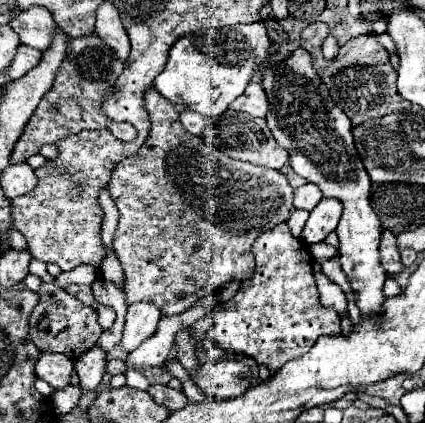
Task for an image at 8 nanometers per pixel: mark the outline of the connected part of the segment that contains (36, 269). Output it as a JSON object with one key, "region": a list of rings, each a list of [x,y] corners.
{"region":[[[31,260],[31,266],[29,266],[29,272],[33,274],[33,276],[39,276],[45,284],[53,284],[53,276],[47,272],[47,268],[45,268],[45,262],[41,262],[41,260]]]}

